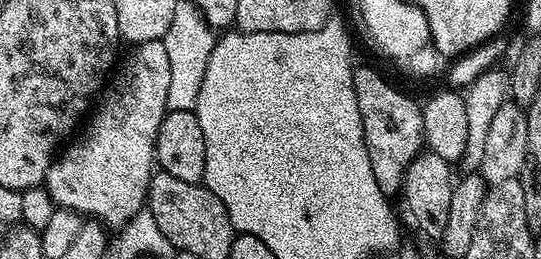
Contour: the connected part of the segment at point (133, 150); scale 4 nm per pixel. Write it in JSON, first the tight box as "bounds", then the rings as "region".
{"bounds":[45,40,169,211],"region":[[[162,40],[140,41],[132,49],[135,50],[132,51],[131,58],[123,66],[120,64],[114,70],[101,100],[94,106],[93,112],[90,114],[91,122],[89,122],[89,117],[86,124],[82,126],[83,134],[81,134],[81,129],[78,136],[56,156],[49,167],[45,190],[47,189],[48,195],[55,200],[56,206],[76,211],[107,208],[134,211],[144,204],[151,175],[156,168],[155,140],[157,131],[161,127],[163,116],[169,112],[167,108],[169,54],[166,53],[165,43]]]}

